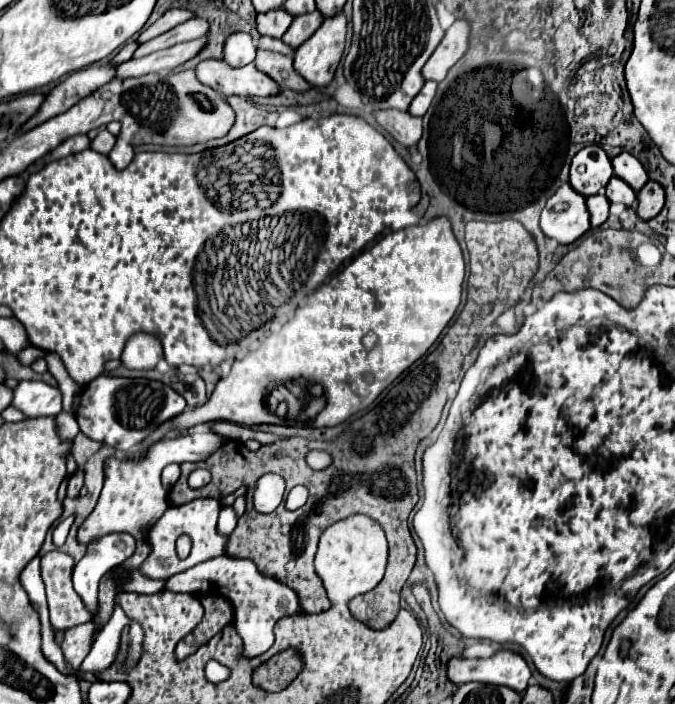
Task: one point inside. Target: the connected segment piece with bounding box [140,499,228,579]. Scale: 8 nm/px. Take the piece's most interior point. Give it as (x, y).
(197, 519)

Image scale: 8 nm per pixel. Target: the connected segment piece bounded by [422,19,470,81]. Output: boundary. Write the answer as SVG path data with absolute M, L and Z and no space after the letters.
M456 19L452 27L446 31L444 39L424 65L424 77L432 81L442 81L450 67L468 51L470 39L470 23L466 19Z

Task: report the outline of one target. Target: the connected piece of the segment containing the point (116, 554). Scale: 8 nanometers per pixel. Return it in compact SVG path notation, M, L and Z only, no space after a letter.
M128 533L96 537L88 545L88 553L74 567L74 587L86 607L98 611L98 583L112 567L130 559L136 551L136 539Z

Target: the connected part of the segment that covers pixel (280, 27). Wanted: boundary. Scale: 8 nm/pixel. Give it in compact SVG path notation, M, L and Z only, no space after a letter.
M284 7L266 11L266 13L258 13L258 17L256 17L258 33L268 35L268 37L276 37L276 39L280 39L286 33L290 23L292 23L292 15Z

